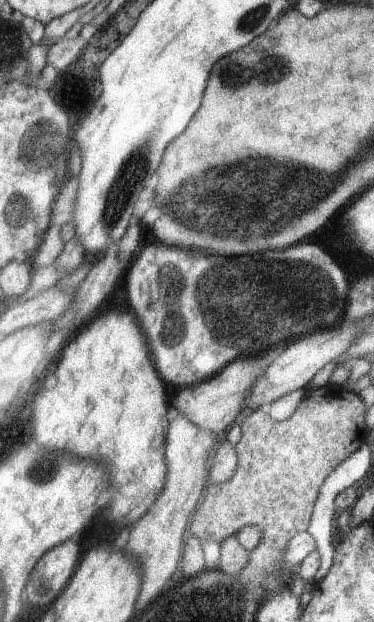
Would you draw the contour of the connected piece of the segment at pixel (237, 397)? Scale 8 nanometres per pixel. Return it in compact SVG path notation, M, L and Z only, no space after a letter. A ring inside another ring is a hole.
M265 353L252 354L249 357L238 359L236 362L229 363L228 367L219 371L212 378L206 379L205 382L199 382L192 387L182 388L178 395L172 399L174 410L177 413L186 415L188 421L196 423L200 429L208 429L212 433L223 433L226 427L235 421L241 419L244 412L244 399L250 393L250 387L258 379L260 373L268 367L265 361Z

